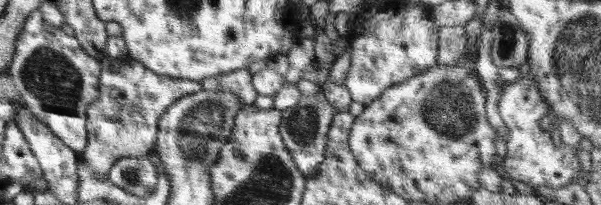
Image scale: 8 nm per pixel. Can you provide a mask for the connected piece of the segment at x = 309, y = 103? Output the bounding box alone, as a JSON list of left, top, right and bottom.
[279,91,335,177]

